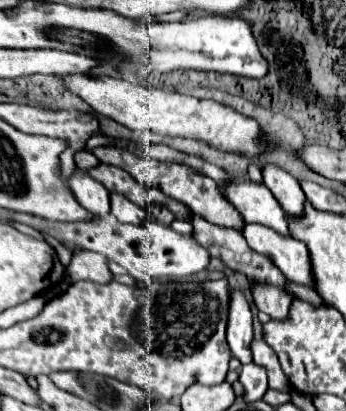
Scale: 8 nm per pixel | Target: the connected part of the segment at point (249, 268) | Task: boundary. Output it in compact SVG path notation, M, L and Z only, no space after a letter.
M191 214L191 216L187 218L187 222L193 226L193 236L195 236L195 240L197 240L199 244L203 244L205 248L209 248L209 252L211 252L213 258L223 260L229 268L243 272L243 274L245 274L249 280L253 280L253 282L269 282L269 284L277 284L279 288L285 290L287 280L285 280L285 276L281 274L281 270L279 270L277 266L273 266L273 262L271 262L267 256L261 256L259 252L253 252L253 250L245 244L245 238L241 236L239 230L219 228L217 224L209 224L205 218L201 218L201 216L197 216L197 214Z

